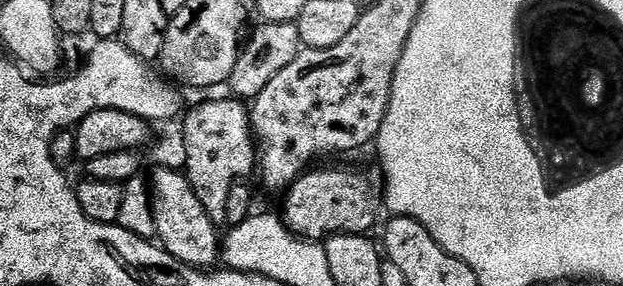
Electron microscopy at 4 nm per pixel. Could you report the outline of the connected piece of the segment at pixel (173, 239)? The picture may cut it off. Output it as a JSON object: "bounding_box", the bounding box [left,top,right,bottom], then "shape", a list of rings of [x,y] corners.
{"bounding_box":[148,167,220,269],"shape":[[[158,167],[155,172],[154,180],[150,179],[148,186],[157,238],[164,244],[166,252],[181,263],[199,269],[213,268],[220,259],[220,235],[214,232],[217,231],[216,225],[208,213],[204,213],[200,197],[196,197],[192,185],[181,170]]]}

